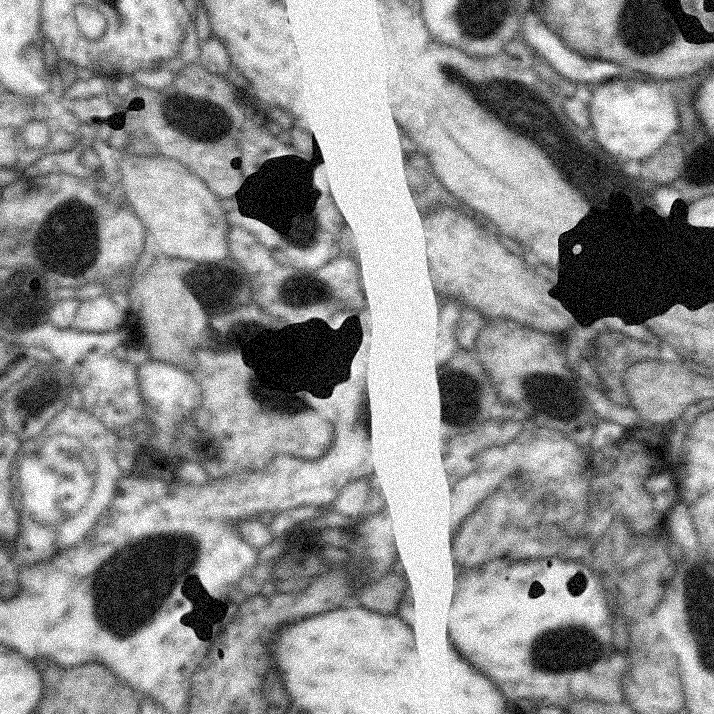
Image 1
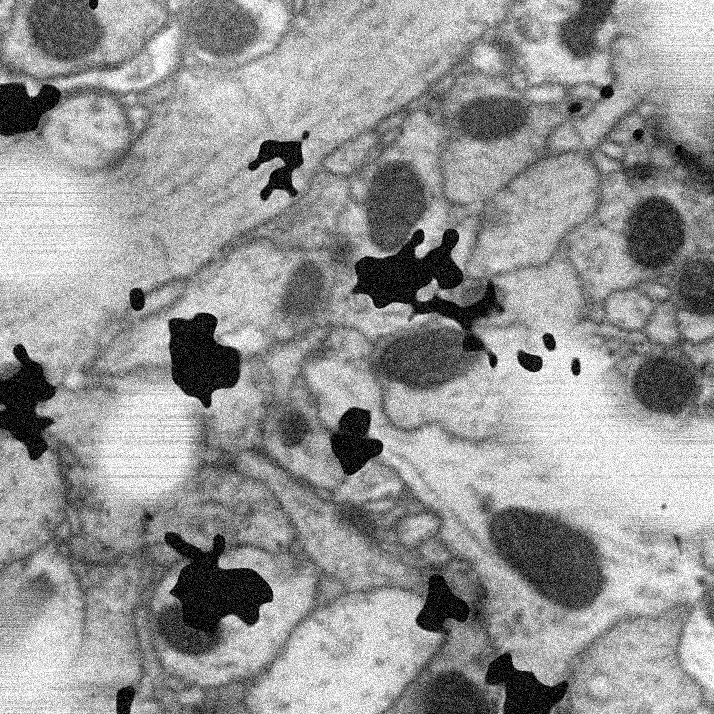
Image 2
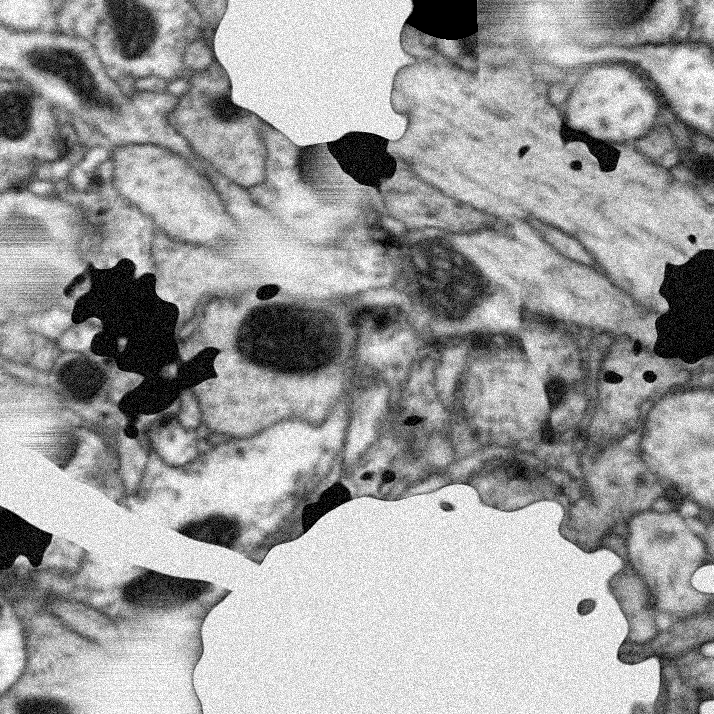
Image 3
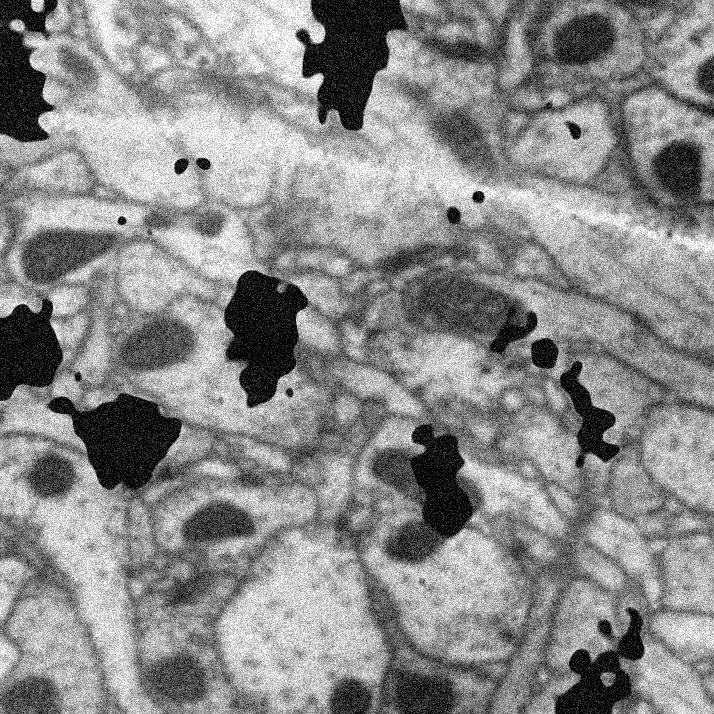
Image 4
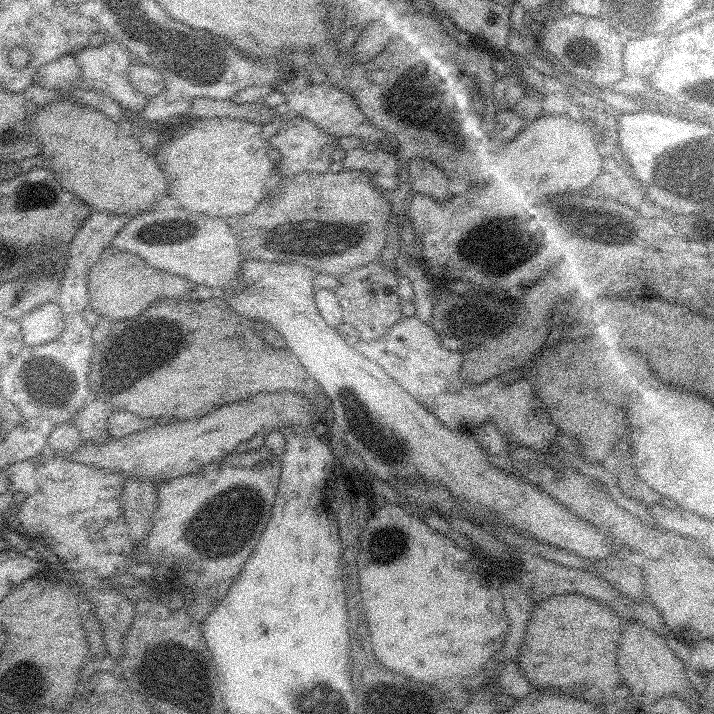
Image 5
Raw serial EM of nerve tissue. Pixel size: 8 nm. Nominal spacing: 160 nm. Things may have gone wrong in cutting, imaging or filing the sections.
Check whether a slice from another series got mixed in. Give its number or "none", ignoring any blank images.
none

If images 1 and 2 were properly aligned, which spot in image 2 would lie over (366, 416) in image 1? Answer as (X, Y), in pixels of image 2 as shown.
(309, 424)

